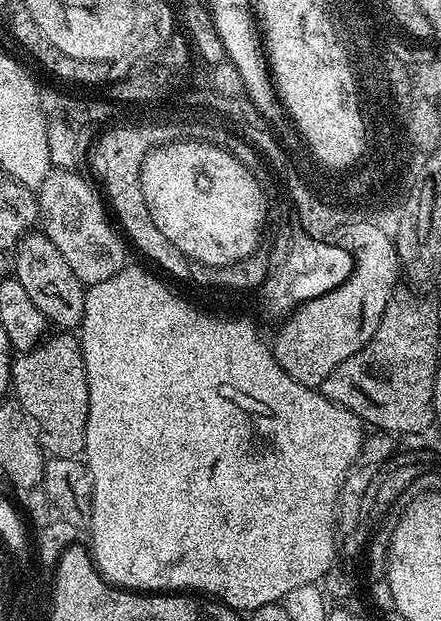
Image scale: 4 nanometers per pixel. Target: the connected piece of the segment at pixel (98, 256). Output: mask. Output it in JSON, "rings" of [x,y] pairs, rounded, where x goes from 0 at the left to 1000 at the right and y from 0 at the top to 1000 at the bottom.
{"rings":[[[118,271],[88,298],[82,324],[95,374],[138,404],[179,452],[211,462],[283,430],[281,390],[254,362],[227,312],[175,280],[168,274]]]}

